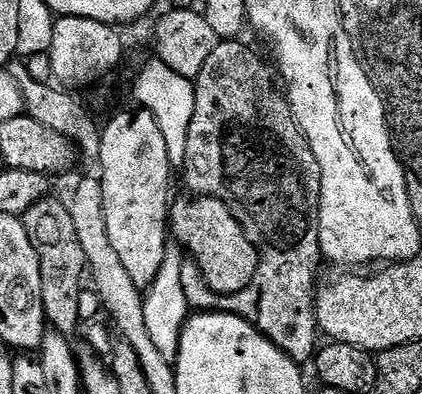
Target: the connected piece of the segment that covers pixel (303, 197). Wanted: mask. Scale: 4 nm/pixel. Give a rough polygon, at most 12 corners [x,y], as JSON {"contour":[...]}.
{"contour":[[218,41],[187,136],[197,196],[261,263],[185,282],[293,362],[319,349],[321,173],[273,70]]}

